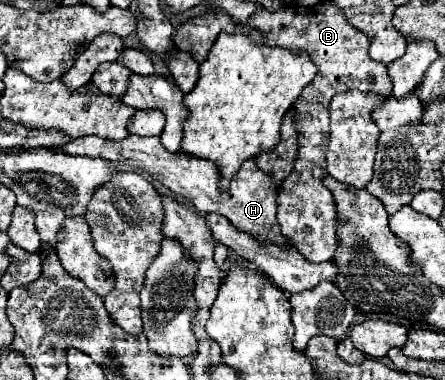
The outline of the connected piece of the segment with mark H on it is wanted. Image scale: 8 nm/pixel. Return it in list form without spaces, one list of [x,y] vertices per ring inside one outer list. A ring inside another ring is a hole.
[[[88,135],[88,137],[76,139],[76,143],[68,143],[68,147],[60,147],[60,151],[72,153],[72,155],[100,157],[100,159],[106,159],[106,161],[112,161],[112,163],[142,169],[144,173],[158,179],[172,193],[182,195],[188,201],[192,201],[200,215],[218,213],[218,215],[226,217],[228,221],[232,221],[242,231],[246,231],[248,235],[252,235],[256,241],[270,241],[270,243],[278,243],[278,245],[288,245],[288,239],[284,239],[284,235],[280,235],[280,227],[276,223],[276,195],[278,195],[278,189],[274,187],[272,179],[268,179],[268,175],[264,175],[256,167],[254,159],[244,161],[240,171],[234,175],[234,179],[230,183],[230,189],[226,193],[220,193],[220,189],[216,185],[218,179],[220,179],[220,175],[216,171],[216,165],[212,165],[204,159],[196,159],[196,157],[192,157],[188,153],[182,153],[182,151],[172,153],[172,151],[162,147],[160,137],[130,135],[124,141],[108,141],[108,139],[100,139],[96,135],[94,137]]]

